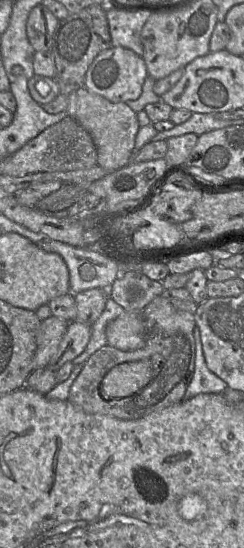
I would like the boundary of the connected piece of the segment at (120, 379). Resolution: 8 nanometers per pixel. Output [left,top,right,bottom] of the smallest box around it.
[101,361,152,399]

